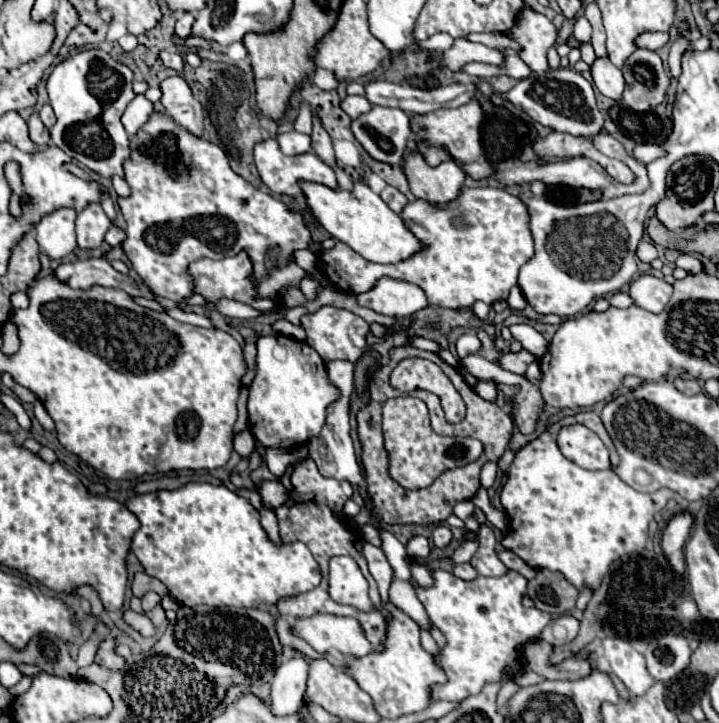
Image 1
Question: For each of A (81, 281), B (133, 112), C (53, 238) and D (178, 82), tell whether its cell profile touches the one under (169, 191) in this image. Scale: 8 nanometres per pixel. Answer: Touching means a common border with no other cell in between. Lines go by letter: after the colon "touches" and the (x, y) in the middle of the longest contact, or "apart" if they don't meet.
A: touches (148, 288)
B: touches (143, 124)
C: apart
D: touches (181, 125)

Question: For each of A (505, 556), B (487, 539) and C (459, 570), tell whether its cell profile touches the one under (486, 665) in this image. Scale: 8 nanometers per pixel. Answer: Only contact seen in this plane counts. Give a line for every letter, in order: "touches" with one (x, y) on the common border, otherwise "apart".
A: touches (519, 573)
B: touches (494, 576)
C: touches (460, 577)

